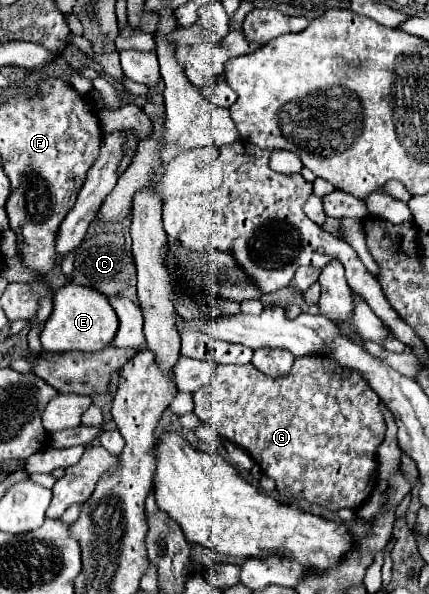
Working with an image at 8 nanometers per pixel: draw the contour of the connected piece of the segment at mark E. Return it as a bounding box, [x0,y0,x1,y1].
[41,283,117,353]

